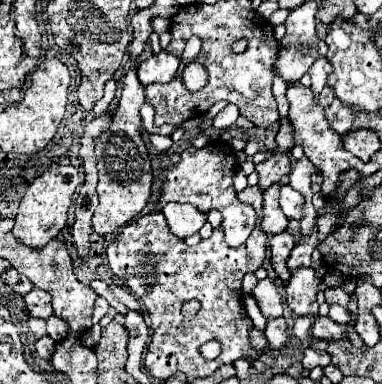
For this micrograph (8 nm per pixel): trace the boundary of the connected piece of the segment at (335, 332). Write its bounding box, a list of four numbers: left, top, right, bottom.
[310,317,348,339]

